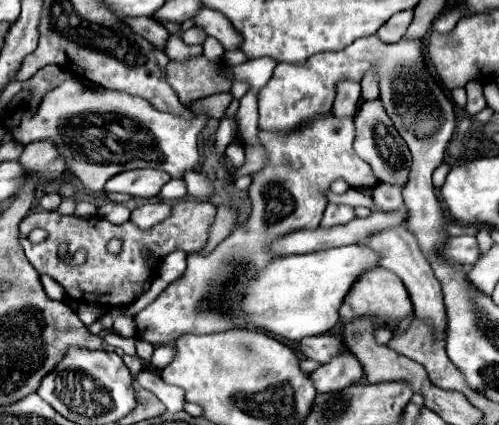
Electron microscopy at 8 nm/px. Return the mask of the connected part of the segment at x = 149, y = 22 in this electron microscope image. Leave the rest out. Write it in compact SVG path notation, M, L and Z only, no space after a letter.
M126 17L122 19L134 33L140 33L146 41L150 41L152 45L164 49L166 45L166 39L168 39L168 31L166 27L162 27L156 19L152 17Z

